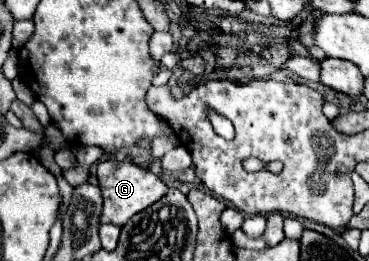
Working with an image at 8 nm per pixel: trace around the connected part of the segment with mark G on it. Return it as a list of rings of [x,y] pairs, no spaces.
[[[102,160],[98,164],[98,184],[102,188],[104,196],[104,210],[102,210],[102,224],[116,224],[124,226],[134,214],[148,208],[152,202],[164,198],[168,192],[168,186],[152,172],[130,164],[130,162],[118,162],[118,160]]]

